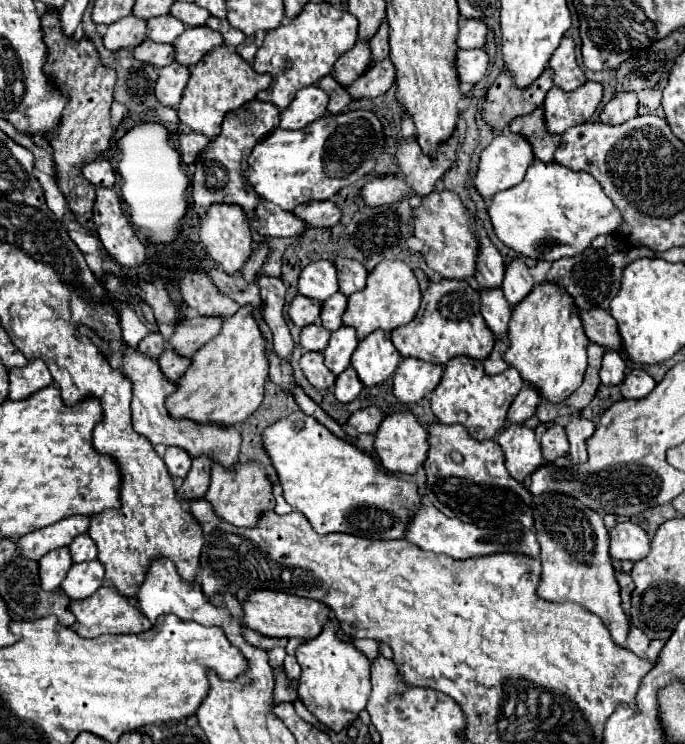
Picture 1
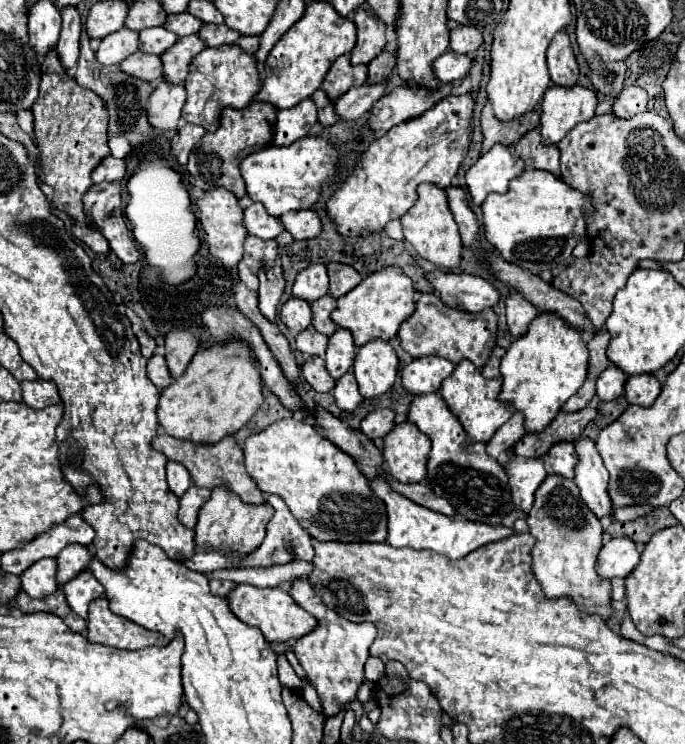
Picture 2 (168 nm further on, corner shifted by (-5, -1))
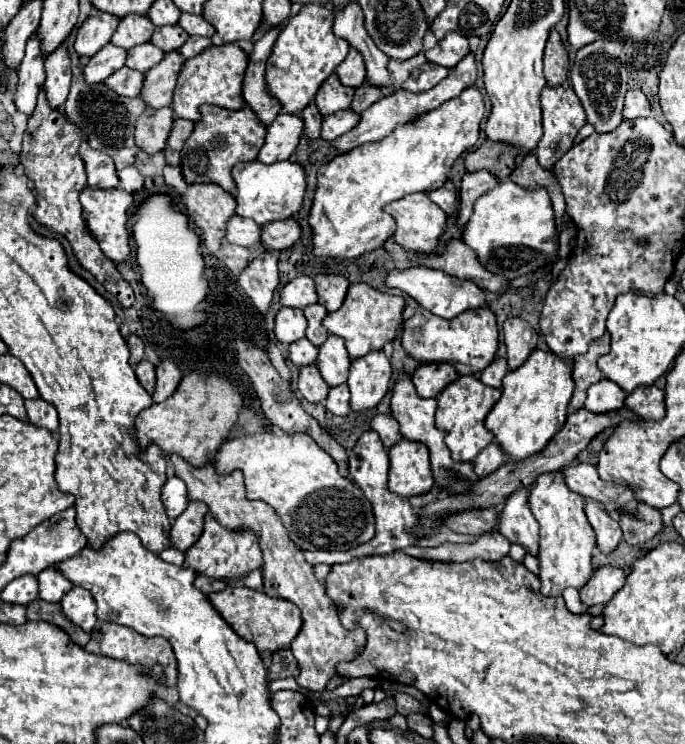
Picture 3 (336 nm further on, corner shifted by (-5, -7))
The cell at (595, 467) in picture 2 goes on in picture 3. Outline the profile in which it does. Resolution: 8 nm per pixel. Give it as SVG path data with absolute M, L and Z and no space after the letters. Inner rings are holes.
M586 499L586 517L588 517L590 527L596 533L596 547L604 555L612 553L622 541L620 525L614 519L610 519L610 515L598 503L592 503L590 499Z

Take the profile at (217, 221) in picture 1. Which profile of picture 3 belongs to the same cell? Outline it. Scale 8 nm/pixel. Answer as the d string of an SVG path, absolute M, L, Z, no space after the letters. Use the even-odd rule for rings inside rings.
M196 183L188 185L188 189L182 193L182 203L186 205L186 215L202 233L202 243L210 253L216 253L220 249L220 243L224 239L224 223L228 221L228 215L234 215L236 199L232 193L224 191L216 183Z

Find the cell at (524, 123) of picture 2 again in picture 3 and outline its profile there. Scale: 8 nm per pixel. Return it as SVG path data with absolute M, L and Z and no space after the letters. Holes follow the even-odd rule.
M484 141L474 153L466 155L464 163L466 163L468 173L486 169L492 175L496 175L498 181L502 181L502 179L508 179L510 173L514 171L516 151L512 151L512 147L502 145L502 143Z

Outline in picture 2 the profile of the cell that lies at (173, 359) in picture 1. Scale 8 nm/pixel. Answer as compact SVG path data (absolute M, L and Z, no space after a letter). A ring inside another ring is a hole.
M156 353L154 357L148 359L148 379L156 385L156 387L168 387L172 385L174 377L170 375L168 371L168 365L166 365L166 359L162 353Z

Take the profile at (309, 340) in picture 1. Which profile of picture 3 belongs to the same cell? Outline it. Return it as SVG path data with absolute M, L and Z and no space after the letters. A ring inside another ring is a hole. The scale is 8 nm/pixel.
M306 337L294 341L288 347L288 359L296 365L296 367L304 367L304 365L312 365L316 361L318 355L318 347L312 345Z

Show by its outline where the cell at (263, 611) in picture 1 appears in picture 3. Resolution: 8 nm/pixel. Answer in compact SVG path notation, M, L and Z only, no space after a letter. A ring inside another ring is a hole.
M228 585L220 593L210 593L208 601L220 613L220 617L238 633L244 641L256 645L258 651L280 651L282 647L290 645L300 631L300 611L296 611L294 603L286 599L274 599L264 595L262 591L254 591L242 585Z

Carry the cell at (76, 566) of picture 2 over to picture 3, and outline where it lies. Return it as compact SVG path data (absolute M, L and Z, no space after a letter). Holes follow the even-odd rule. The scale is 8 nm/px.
M48 567L38 573L38 597L46 603L60 603L66 591L72 589L72 583L64 579L56 569Z

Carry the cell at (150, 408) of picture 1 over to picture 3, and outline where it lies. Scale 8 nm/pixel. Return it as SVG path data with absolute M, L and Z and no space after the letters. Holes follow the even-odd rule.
M178 455L170 457L170 461L176 467L176 475L186 483L190 501L206 503L220 525L232 531L250 531L258 537L264 559L264 593L268 597L292 601L302 615L302 627L296 639L290 643L290 649L300 665L300 675L296 677L296 683L310 691L324 691L326 683L336 675L336 663L352 661L358 657L358 651L364 649L364 631L348 631L342 627L338 619L338 609L326 595L326 583L316 579L314 567L304 559L304 553L290 541L288 531L284 531L284 525L280 523L280 519L276 519L276 513L268 509L266 503L244 499L244 479L240 471L234 471L232 475L216 475L210 463L202 469L196 469Z

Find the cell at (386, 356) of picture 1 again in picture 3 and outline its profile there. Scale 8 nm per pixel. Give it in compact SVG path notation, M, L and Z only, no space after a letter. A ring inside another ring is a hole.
M372 351L360 359L352 359L348 377L352 411L366 411L376 407L388 393L390 381L392 367L382 351Z

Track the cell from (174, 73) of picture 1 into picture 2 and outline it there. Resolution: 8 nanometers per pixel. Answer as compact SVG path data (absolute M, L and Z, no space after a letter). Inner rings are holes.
M160 81L148 99L148 121L158 129L176 129L180 123L180 113L186 101L184 85L172 85Z

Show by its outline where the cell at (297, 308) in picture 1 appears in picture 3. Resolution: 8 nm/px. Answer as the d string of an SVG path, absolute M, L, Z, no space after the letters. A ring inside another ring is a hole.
M280 307L276 313L276 325L274 325L274 335L280 343L290 345L296 339L304 337L304 327L306 319L300 309L290 309L290 307Z

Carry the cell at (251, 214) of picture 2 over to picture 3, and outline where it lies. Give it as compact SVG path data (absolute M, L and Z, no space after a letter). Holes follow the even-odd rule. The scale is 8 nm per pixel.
M232 215L226 223L226 241L234 245L256 245L260 243L260 225L252 223L252 219L240 219L238 215Z

